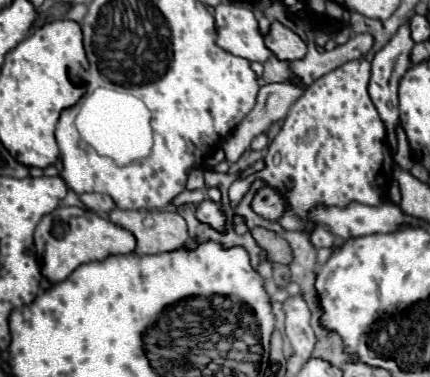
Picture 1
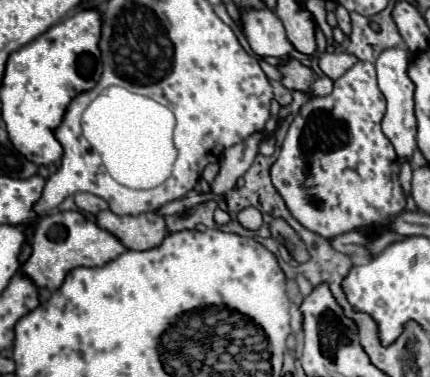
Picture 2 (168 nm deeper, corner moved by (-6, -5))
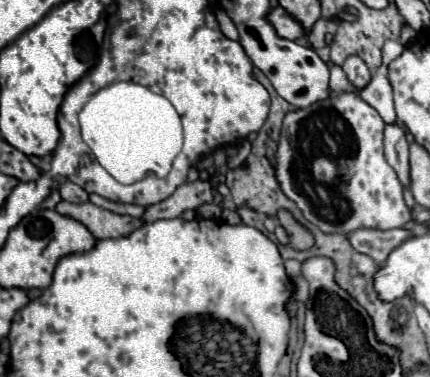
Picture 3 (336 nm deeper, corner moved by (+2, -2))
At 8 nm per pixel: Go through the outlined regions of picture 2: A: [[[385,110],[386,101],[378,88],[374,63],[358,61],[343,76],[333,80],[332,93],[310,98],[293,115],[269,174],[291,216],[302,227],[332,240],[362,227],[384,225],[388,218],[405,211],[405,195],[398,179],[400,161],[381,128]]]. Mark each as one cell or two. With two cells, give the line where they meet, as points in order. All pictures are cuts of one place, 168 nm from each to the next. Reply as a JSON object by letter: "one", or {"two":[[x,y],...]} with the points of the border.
{"A":"one"}

